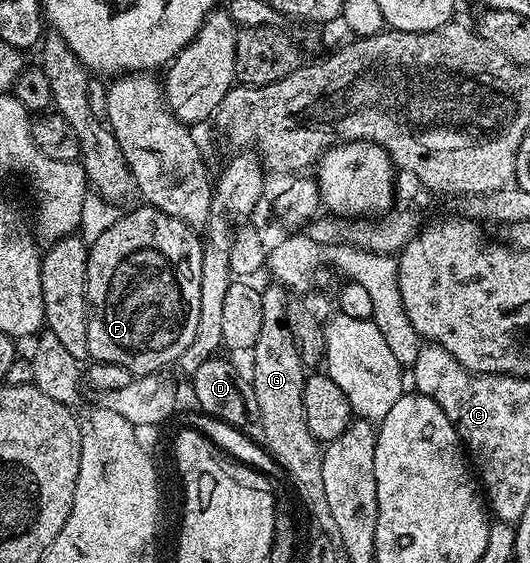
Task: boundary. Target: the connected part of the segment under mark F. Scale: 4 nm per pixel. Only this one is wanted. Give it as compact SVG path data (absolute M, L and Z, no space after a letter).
M139 204L135 210L130 210L119 216L99 238L89 243L88 249L88 280L86 281L86 299L90 305L88 316L88 352L90 358L96 362L108 364L120 364L120 368L128 368L131 376L144 374L157 374L165 371L166 365L177 363L178 357L192 344L192 336L196 336L196 324L200 324L200 268L202 267L202 244L203 239L195 227L176 220L176 216L168 216L160 212L154 206Z

